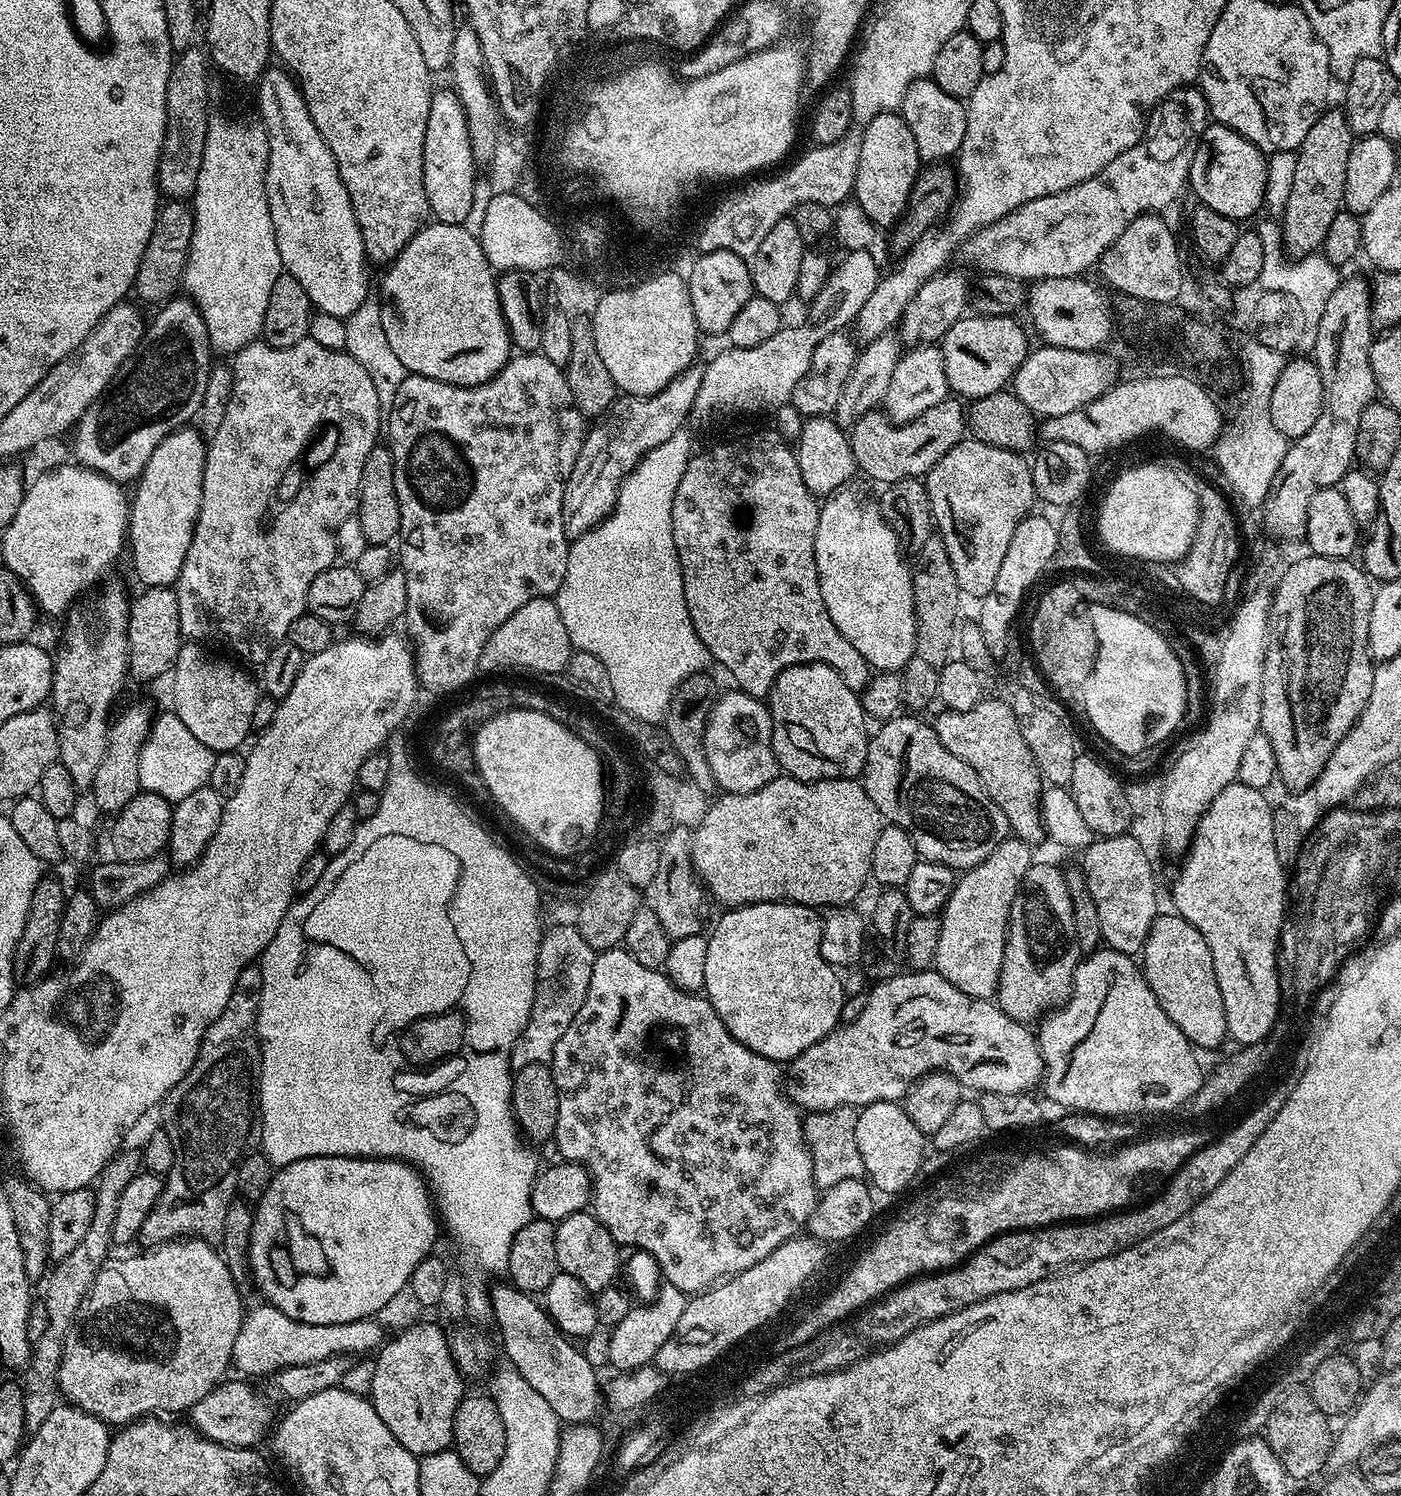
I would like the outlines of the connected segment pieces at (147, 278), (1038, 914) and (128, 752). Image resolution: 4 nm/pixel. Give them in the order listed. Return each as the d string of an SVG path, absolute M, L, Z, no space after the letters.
M168 200L159 205L154 222L154 230L150 234L150 242L142 254L142 262L138 266L138 274L134 285L135 295L140 295L148 304L163 305L165 302L173 299L181 291L182 281L184 279L184 267L186 258L190 250L190 238L194 234L194 218L192 209L185 201Z
M1033 863L1010 906L1006 946L995 999L1010 1018L1021 1022L1039 1021L1065 1003L1072 987L1072 978L1076 975L1077 963L1074 918L1065 873L1059 872L1052 864Z
M132 704L120 717L118 716L111 721L106 755L98 765L98 774L94 774L94 782L90 789L90 795L96 799L97 806L109 814L121 812L135 798L137 792L141 791L140 755L152 729L154 712L144 704Z

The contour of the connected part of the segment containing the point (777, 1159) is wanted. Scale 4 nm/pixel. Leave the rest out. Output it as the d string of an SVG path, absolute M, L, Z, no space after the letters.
M623 947L607 948L605 952L599 953L593 959L590 990L586 994L586 1002L582 1002L582 1008L578 1010L578 1014L575 1014L570 1026L566 1027L566 1032L562 1034L562 1038L558 1039L550 1061L550 1067L554 1074L554 1082L558 1086L558 1122L554 1133L556 1148L564 1155L561 1157L565 1161L579 1162L587 1167L590 1177L590 1204L594 1209L594 1215L600 1219L602 1226L606 1226L606 1230L610 1230L610 1234L616 1239L617 1245L625 1246L624 1244L629 1244L629 1249L651 1254L657 1260L660 1271L663 1272L663 1279L669 1284L678 1286L678 1290L682 1290L685 1294L699 1294L713 1287L717 1282L723 1281L729 1276L734 1276L736 1273L746 1270L758 1262L762 1262L767 1256L772 1256L774 1250L778 1250L778 1246L782 1246L788 1240L793 1239L807 1225L810 1214L816 1208L818 1189L814 1182L812 1156L808 1153L808 1144L804 1140L804 1122L801 1109L785 1095L781 1085L780 1088L776 1085L779 1080L780 1083L782 1080L781 1065L777 1061L767 1060L765 1056L758 1055L754 1050L750 1050L742 1042L734 1039L726 1030L722 1020L718 1018L718 1014L713 1010L712 1003L703 995L684 992L682 989L677 988L663 971L642 966Z

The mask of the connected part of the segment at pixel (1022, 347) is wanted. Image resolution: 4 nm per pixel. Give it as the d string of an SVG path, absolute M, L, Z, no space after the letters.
M965 314L946 330L942 341L946 378L949 389L957 397L971 402L1009 387L1030 351L1028 336L1016 320L1015 315Z

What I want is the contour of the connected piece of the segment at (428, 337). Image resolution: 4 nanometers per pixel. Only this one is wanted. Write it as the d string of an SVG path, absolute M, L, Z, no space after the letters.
M439 222L430 224L421 227L420 231L412 237L412 241L401 250L400 255L387 265L386 271L388 273L385 274L384 281L380 284L381 298L379 297L378 300L382 314L382 330L386 330L386 338L390 338L390 350L394 350L394 354L402 361L405 373L429 376L438 382L457 384L463 388L473 388L475 384L484 384L487 380L493 380L504 369L504 365L508 363L510 353L514 348L508 321L504 318L504 309L500 307L500 295L496 289L498 276L492 265L489 264L479 239L473 233L471 236L464 224L442 224Z

